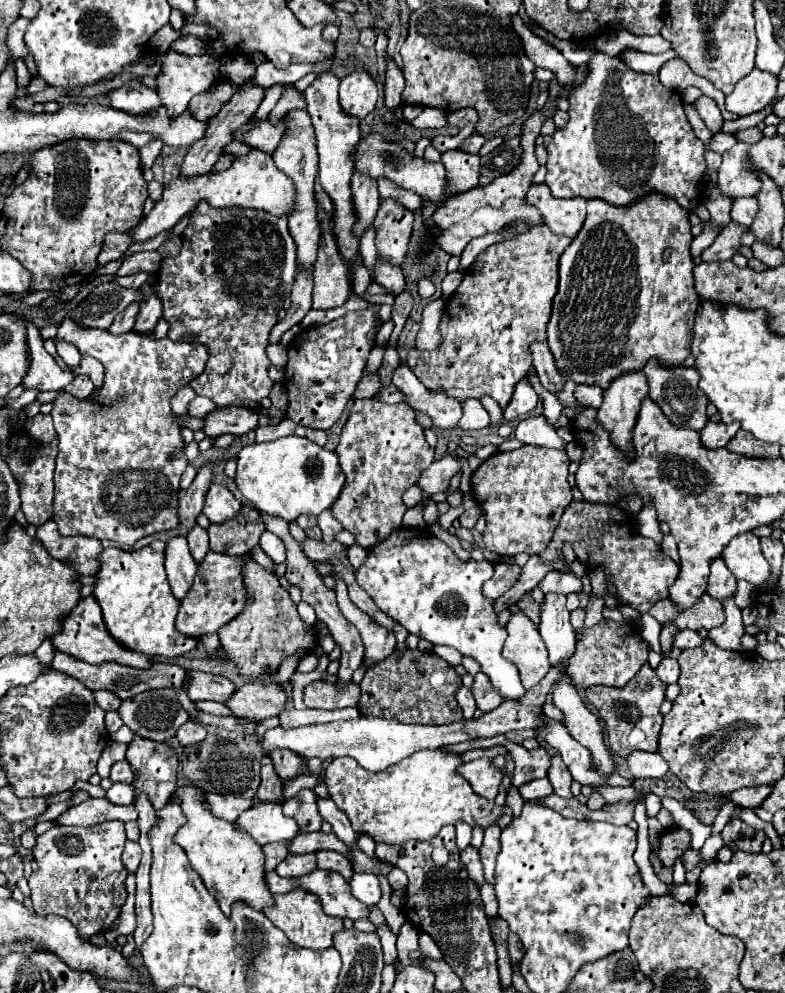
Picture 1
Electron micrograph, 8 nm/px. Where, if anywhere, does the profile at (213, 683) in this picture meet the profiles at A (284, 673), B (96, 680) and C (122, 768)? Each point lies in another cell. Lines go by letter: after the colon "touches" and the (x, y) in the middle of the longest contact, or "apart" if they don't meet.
A: apart
B: touches (189, 697)
C: apart

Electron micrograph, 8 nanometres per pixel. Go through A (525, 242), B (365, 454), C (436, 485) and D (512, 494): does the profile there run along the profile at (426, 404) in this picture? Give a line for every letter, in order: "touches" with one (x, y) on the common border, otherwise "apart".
A: touches (430, 388)
B: touches (409, 405)
C: apart
D: apart

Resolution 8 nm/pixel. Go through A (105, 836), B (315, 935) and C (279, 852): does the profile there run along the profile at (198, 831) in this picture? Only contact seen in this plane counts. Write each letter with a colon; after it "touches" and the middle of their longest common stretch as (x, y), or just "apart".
A: apart
B: touches (270, 904)
C: touches (264, 858)

